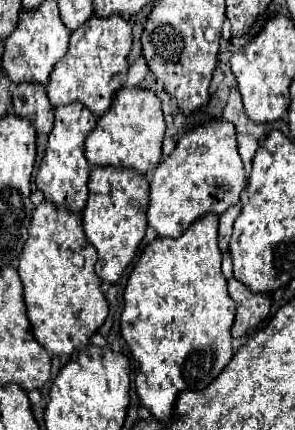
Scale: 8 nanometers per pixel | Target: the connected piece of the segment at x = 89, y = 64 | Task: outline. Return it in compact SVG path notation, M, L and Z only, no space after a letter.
M91 16L83 26L71 32L67 54L55 64L47 96L51 106L63 106L67 102L85 104L95 116L101 116L113 100L113 94L125 84L127 56L131 52L131 26L125 18L95 18Z

